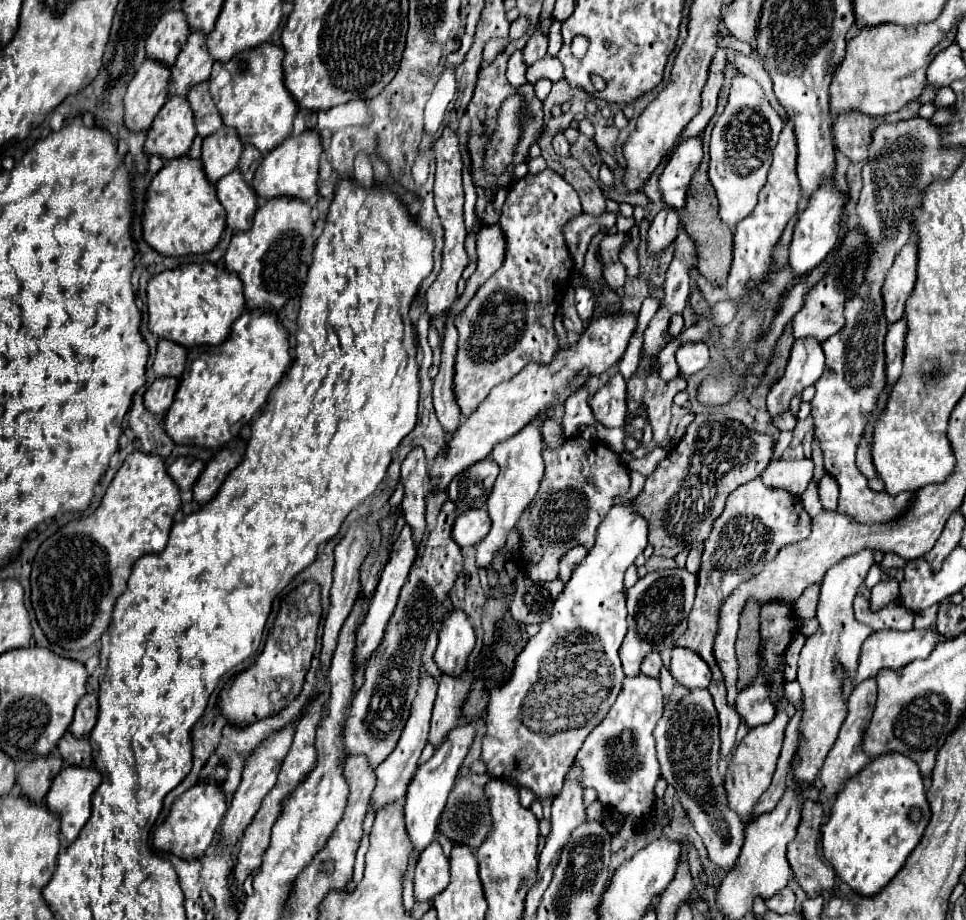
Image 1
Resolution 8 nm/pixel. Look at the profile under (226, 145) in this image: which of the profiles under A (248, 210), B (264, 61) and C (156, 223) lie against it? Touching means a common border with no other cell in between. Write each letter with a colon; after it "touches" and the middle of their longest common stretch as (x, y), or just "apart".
A: touches (225, 175)
B: touches (235, 132)
C: touches (204, 172)

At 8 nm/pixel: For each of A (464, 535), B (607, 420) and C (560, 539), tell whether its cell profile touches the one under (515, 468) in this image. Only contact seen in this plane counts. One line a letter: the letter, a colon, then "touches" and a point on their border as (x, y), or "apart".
A: touches (489, 529)
B: apart
C: touches (538, 488)

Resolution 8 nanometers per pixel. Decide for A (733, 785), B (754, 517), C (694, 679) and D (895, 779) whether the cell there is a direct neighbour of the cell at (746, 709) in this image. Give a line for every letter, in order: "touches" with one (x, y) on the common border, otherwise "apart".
A: touches (773, 715)
B: touches (736, 713)
C: apart
D: apart

